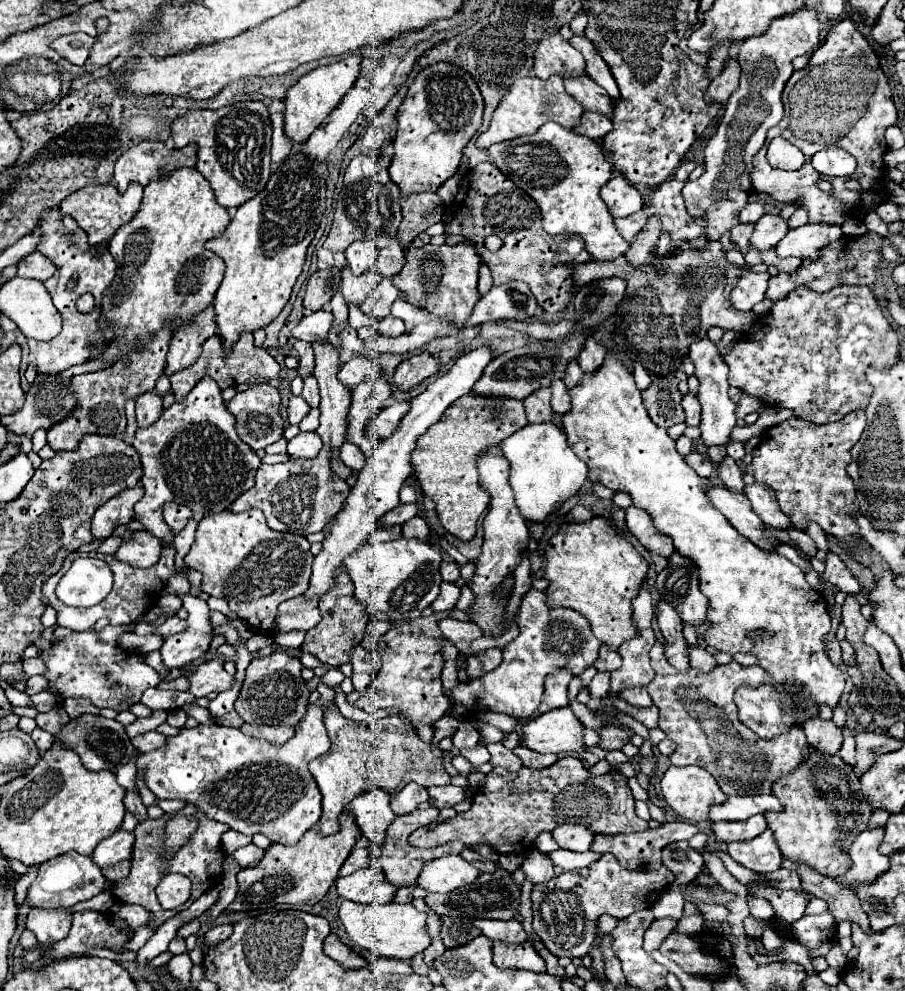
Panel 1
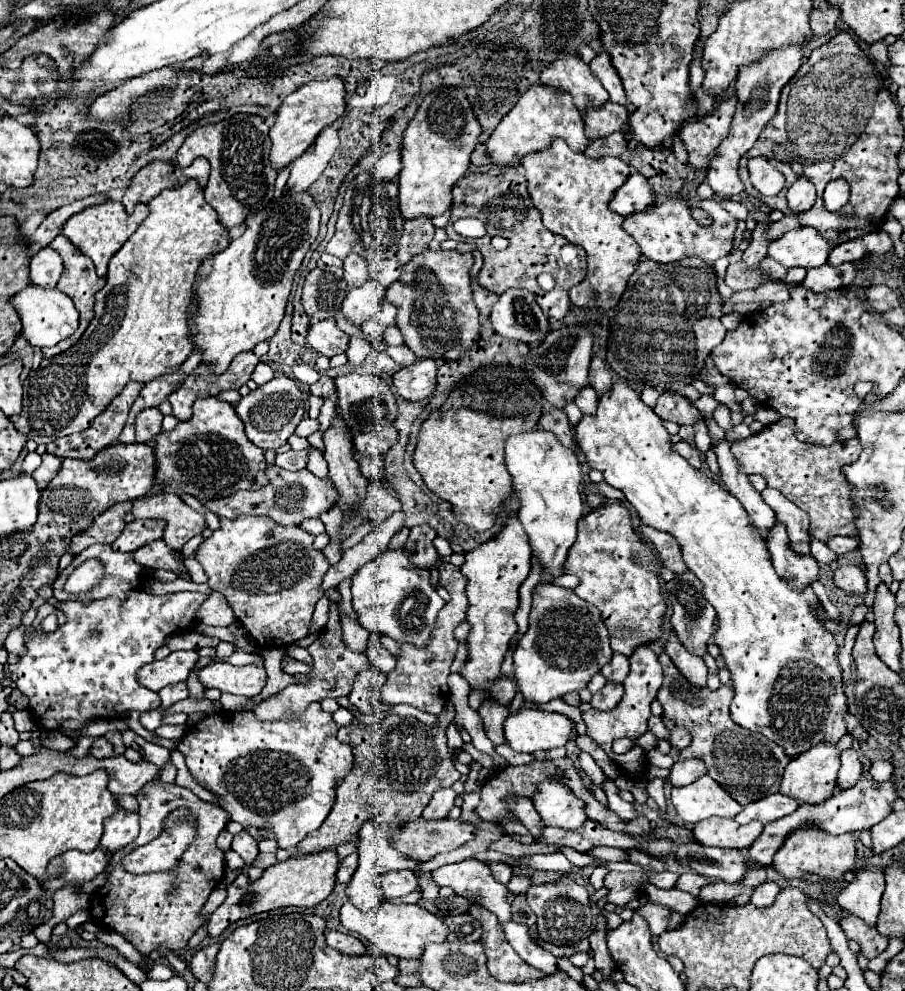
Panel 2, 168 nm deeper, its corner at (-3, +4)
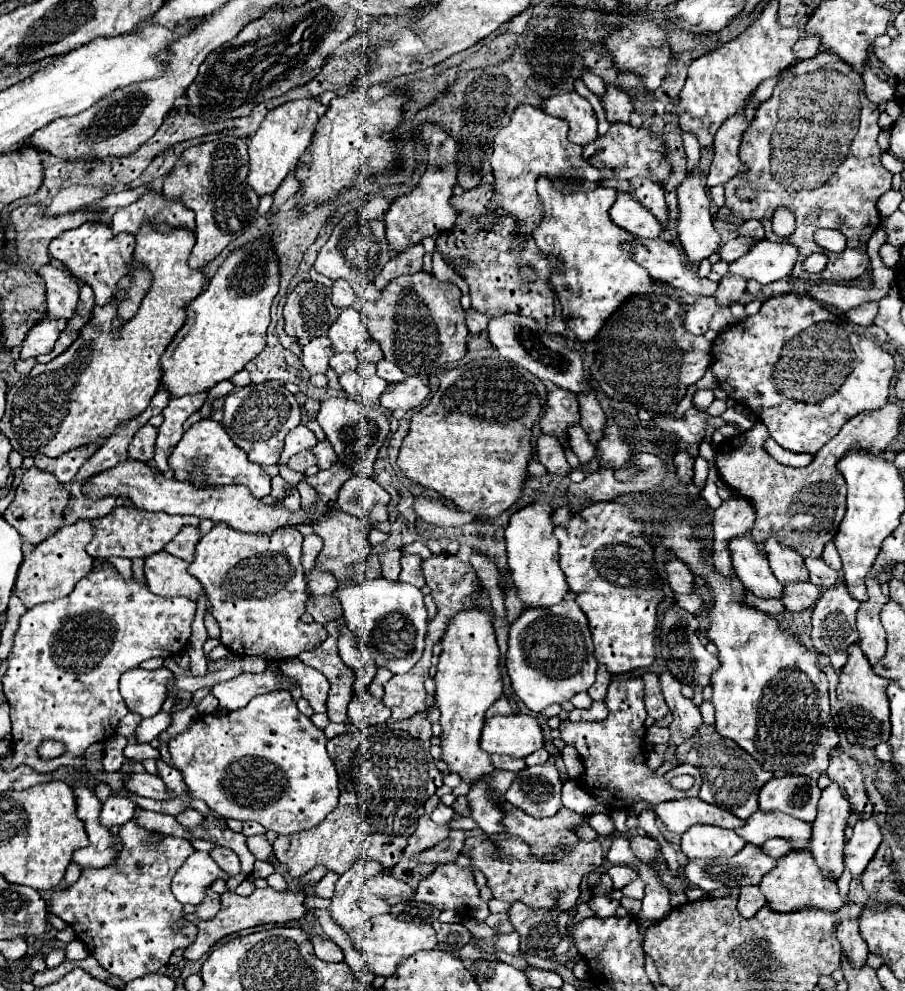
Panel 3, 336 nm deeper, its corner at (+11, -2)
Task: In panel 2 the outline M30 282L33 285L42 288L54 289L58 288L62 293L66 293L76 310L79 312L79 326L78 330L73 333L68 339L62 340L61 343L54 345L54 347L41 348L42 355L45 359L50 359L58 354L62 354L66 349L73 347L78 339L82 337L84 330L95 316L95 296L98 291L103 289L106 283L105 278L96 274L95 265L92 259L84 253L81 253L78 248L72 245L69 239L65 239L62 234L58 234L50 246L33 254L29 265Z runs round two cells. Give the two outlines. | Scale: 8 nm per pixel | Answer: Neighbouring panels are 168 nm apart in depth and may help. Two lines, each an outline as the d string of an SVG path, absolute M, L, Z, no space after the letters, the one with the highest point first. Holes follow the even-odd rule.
M58 234L58 236L54 238L54 241L50 243L49 247L52 247L54 251L58 252L63 259L64 270L58 280L56 288L58 288L59 291L62 291L62 293L66 293L66 295L72 299L76 310L79 312L79 326L78 330L68 337L68 339L62 340L61 343L54 345L54 347L41 348L42 355L45 359L50 359L58 354L62 354L66 349L73 347L73 345L78 342L78 339L82 337L84 330L86 330L88 324L95 316L96 293L103 289L104 284L106 283L105 278L96 274L95 265L92 262L92 259L87 255L84 255L84 253L81 253L81 251L72 245L72 242L69 239L65 239L62 234Z
M52 247L33 254L29 265L30 282L42 288L54 289L64 270L63 259Z

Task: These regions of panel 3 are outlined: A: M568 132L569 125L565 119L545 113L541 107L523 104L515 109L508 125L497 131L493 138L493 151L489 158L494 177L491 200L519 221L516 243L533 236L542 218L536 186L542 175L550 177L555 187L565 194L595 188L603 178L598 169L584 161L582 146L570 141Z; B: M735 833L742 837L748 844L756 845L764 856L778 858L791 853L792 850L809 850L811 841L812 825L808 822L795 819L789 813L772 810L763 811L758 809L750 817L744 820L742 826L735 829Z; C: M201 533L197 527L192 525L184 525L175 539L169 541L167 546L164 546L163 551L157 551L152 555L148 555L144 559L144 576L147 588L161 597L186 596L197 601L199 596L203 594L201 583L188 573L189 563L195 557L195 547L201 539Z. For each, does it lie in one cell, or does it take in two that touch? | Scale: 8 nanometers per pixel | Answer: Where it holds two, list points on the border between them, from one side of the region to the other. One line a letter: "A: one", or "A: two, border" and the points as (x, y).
A: one
B: two, border (760, 847), (769, 837), (778, 836), (787, 840), (793, 849)
C: two, border (163, 550), (182, 558), (188, 564)

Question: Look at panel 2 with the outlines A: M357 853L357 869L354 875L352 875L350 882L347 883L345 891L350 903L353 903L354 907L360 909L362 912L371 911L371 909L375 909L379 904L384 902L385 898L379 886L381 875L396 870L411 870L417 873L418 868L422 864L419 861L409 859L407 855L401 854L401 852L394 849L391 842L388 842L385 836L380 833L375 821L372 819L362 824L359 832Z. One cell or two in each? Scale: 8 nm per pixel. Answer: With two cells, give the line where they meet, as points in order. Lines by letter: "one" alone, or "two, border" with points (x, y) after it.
A: one

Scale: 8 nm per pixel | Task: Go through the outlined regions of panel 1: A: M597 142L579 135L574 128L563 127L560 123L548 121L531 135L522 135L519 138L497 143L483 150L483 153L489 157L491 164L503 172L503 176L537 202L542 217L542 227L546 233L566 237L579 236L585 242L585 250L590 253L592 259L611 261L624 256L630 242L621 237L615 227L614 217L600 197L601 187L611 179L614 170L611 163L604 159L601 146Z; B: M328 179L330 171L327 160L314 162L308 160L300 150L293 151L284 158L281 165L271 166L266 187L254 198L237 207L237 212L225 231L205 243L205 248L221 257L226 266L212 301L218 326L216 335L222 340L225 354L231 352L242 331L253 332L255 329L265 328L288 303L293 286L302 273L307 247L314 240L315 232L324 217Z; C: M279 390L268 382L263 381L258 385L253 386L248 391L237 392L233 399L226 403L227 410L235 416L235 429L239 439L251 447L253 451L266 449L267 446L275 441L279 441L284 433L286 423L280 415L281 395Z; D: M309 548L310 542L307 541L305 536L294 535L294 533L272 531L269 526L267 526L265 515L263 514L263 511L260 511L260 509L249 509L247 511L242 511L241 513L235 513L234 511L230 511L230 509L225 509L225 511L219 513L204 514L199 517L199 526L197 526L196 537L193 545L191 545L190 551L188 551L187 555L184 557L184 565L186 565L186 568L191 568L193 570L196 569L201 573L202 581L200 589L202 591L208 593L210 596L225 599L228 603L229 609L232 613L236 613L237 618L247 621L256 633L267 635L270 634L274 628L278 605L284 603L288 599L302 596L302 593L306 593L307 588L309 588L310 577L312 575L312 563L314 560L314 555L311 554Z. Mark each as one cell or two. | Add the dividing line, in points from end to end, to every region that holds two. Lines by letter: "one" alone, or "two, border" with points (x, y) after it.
A: one
B: one
C: one
D: one

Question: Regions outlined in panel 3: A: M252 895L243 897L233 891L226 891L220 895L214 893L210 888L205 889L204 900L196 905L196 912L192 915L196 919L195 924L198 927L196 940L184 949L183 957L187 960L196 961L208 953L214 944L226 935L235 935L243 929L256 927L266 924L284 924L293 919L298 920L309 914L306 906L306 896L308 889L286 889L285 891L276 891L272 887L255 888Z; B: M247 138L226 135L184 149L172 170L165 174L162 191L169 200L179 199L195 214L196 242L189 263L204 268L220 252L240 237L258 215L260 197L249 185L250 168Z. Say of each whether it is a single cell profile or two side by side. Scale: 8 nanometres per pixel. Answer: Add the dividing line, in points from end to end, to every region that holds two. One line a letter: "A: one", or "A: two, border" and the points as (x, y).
A: two, border (219, 895), (219, 908), (215, 914), (207, 920), (196, 920)
B: one

